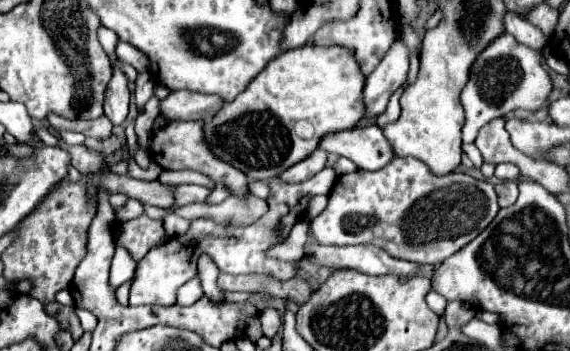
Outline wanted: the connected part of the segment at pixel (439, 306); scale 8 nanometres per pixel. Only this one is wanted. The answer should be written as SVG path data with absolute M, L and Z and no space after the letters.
M430 290L428 294L426 294L426 302L428 302L428 306L436 312L436 314L444 314L444 308L446 308L446 298L442 298L438 292L434 292L434 290Z

